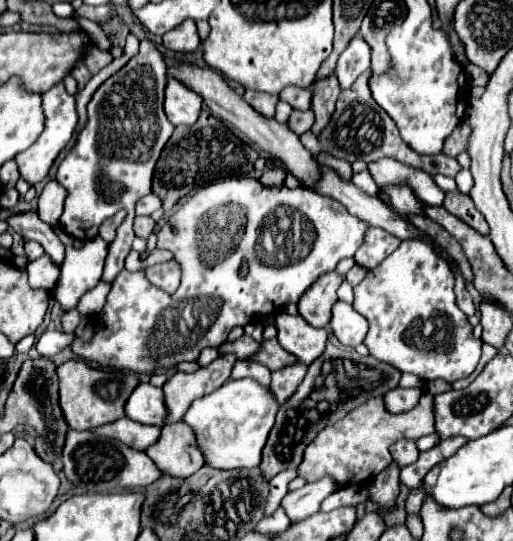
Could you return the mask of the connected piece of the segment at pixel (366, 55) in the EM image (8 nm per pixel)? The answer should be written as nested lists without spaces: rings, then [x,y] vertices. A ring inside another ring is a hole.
[[[356,35],[350,41],[348,49],[338,57],[336,77],[340,81],[340,87],[350,87],[366,69],[370,69],[370,47],[362,41],[360,35]]]

